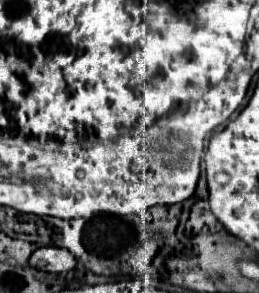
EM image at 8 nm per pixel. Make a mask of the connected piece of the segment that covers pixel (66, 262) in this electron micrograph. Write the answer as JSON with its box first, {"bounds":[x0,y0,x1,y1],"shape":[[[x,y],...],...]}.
{"bounds":[29,246,77,272],"shape":[[[45,246],[45,248],[39,248],[33,252],[29,264],[35,266],[37,270],[45,270],[45,272],[69,272],[77,266],[77,260],[65,248]]]}

